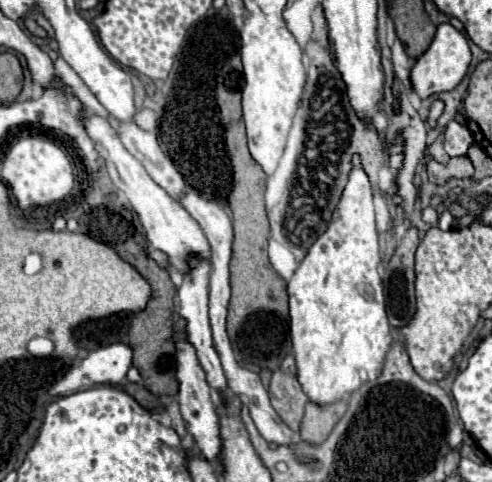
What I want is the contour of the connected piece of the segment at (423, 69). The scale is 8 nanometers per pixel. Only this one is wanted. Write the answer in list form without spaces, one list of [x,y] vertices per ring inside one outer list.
[[[440,24],[430,48],[414,62],[414,66],[410,70],[410,84],[412,84],[414,92],[422,100],[426,100],[426,98],[440,94],[444,90],[454,90],[466,76],[468,66],[470,66],[468,40],[452,24]]]

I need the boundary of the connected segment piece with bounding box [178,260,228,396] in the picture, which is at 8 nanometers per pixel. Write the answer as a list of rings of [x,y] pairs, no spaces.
[[[190,260],[192,272],[188,276],[184,276],[182,286],[178,288],[178,316],[186,320],[186,340],[194,346],[198,362],[206,374],[206,382],[210,386],[212,392],[228,392],[228,382],[218,358],[218,352],[214,350],[214,340],[212,340],[212,330],[210,330],[210,322],[208,322],[208,274],[212,270],[212,266],[208,262],[202,260]]]

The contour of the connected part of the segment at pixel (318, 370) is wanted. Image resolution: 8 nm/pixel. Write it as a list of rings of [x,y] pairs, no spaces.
[[[354,154],[348,184],[326,232],[308,248],[288,282],[290,338],[298,380],[312,402],[330,404],[348,398],[362,384],[362,374],[374,380],[382,370],[390,348],[390,326],[378,274],[380,264],[372,184],[360,156]]]

